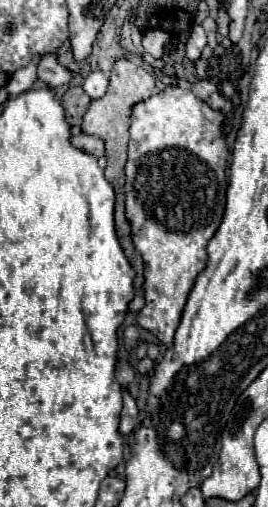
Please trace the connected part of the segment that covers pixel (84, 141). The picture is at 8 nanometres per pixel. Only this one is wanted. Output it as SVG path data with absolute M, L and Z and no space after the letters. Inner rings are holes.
M76 135L76 137L70 137L70 143L76 147L76 149L82 149L84 153L90 153L94 157L102 157L104 155L104 143L98 139L98 137L92 137L92 135Z

